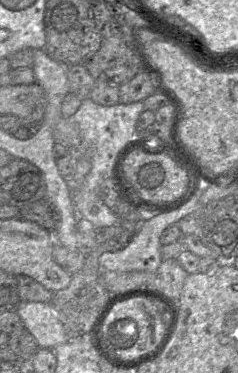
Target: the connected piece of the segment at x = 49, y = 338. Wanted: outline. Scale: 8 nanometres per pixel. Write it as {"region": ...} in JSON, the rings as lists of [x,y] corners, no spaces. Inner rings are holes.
{"region":[[[21,301],[16,312],[40,348],[54,349],[69,340],[69,335],[51,303]]]}

